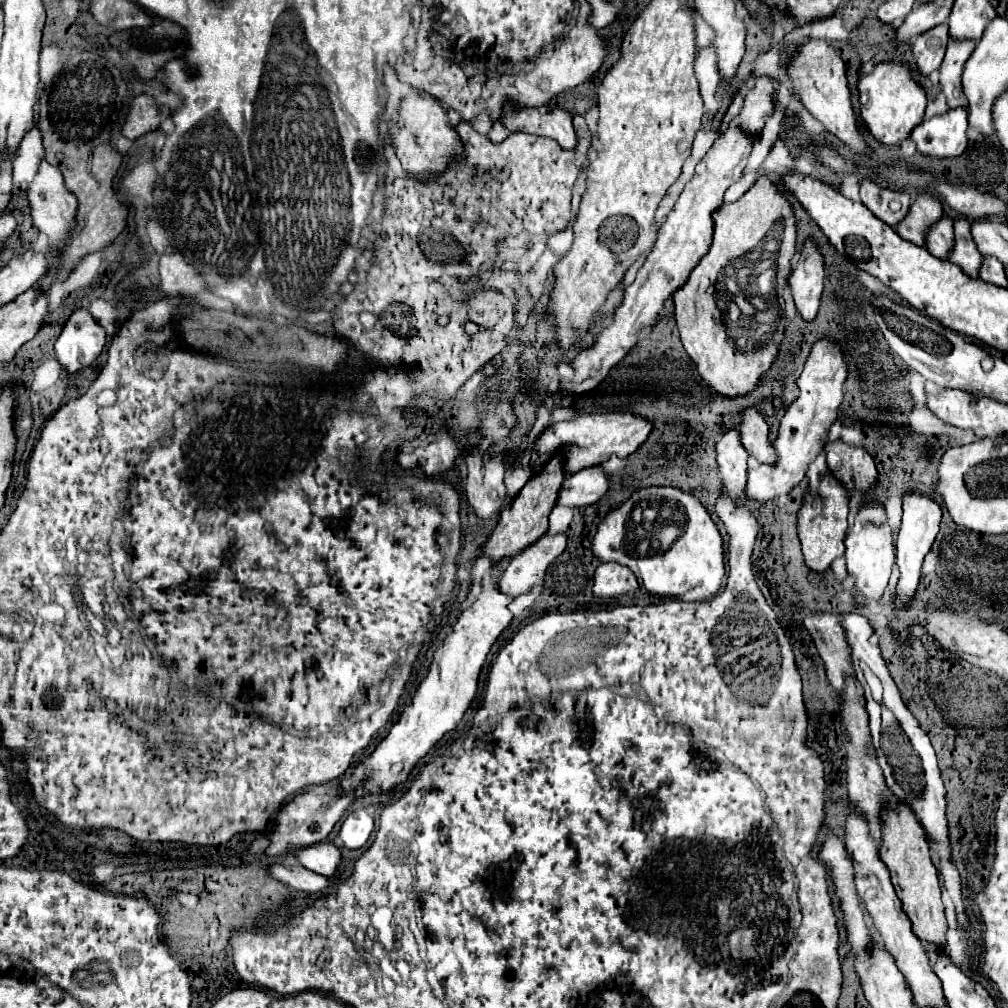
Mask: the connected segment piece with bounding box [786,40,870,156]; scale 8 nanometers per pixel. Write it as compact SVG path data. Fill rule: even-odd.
M810 40L804 46L800 46L800 50L794 54L792 64L786 70L786 76L792 80L800 104L816 120L820 120L828 132L832 132L844 144L848 144L852 152L856 152L860 156L870 154L870 148L858 130L856 114L854 114L852 100L850 100L850 88L848 88L848 80L846 80L846 68L844 68L844 62L842 62L838 50L828 46L824 40Z

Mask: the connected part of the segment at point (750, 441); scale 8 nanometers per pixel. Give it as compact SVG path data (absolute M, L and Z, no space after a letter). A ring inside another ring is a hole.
M752 406L738 412L738 416L740 416L740 438L746 452L758 458L762 464L776 462L774 446L768 440L768 424L762 418L762 414Z

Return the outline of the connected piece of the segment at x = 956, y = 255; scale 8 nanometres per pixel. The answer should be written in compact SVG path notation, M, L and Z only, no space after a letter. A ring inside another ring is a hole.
M966 218L954 220L954 246L948 254L950 262L956 262L958 266L964 266L968 274L976 274L982 262L982 254L976 250L976 244L972 242L970 234L970 222Z

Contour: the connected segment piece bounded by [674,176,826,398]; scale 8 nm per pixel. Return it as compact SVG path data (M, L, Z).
M760 176L756 184L740 200L732 204L722 204L712 214L712 220L714 220L712 246L708 254L690 272L686 284L676 290L674 308L676 308L676 322L678 322L684 350L694 360L702 380L714 392L734 398L734 396L744 396L752 392L758 386L760 376L770 368L770 364L776 358L778 344L782 340L784 326L786 326L784 298L782 298L782 288L786 280L792 286L794 302L800 316L810 322L812 316L816 316L818 306L820 306L820 294L822 294L826 272L824 272L824 256L818 248L818 242L812 238L804 242L794 270L790 268L790 262L796 252L794 248L796 246L796 218L792 214L792 204L782 194L778 184L772 182L768 176Z

